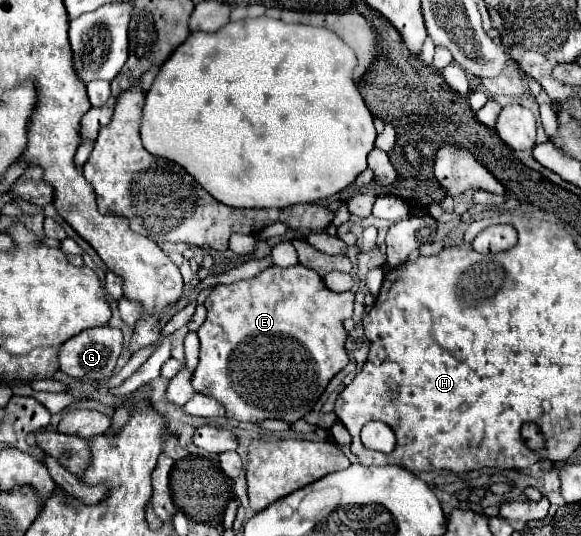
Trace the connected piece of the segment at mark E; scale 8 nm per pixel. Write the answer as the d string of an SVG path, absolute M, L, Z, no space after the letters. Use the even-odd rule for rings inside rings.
M293 265L293 267L269 267L265 271L261 271L259 275L255 275L253 279L245 279L245 281L237 281L231 285L217 285L211 295L205 299L205 307L207 307L207 319L201 325L201 329L197 331L199 341L201 341L201 351L199 351L199 365L193 373L191 385L197 393L207 395L217 399L223 407L225 407L225 417L227 419L235 419L235 421L249 421L249 423L259 423L265 419L283 419L289 423L295 423L297 419L301 419L305 413L309 413L313 409L313 405L317 403L317 399L321 397L321 393L325 391L327 383L349 363L349 357L345 353L345 339L347 339L347 331L343 327L343 321L347 317L351 317L353 313L353 293L345 291L345 293L333 293L325 287L323 279L309 267L303 265Z

